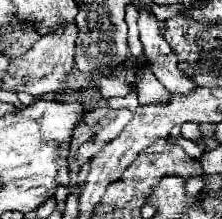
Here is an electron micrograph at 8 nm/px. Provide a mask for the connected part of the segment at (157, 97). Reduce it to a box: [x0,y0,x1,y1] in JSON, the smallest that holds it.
[134,65,169,105]

